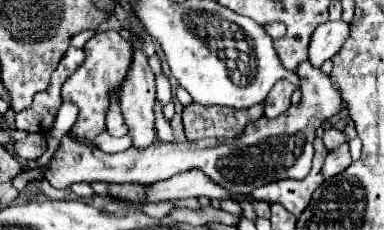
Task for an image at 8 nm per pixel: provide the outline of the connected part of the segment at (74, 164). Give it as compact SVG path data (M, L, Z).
M300 62L296 68L300 78L302 100L288 108L288 112L280 114L278 118L268 120L260 116L258 120L250 122L244 132L236 138L202 138L202 140L184 140L176 144L162 144L152 142L148 148L130 148L118 154L106 154L98 150L94 144L80 144L72 140L72 136L64 136L54 152L50 166L44 178L54 188L70 188L76 182L138 182L138 184L154 184L160 180L168 180L174 174L180 174L190 168L200 168L206 172L216 184L224 186L230 192L250 194L254 188L264 186L274 180L294 178L300 180L308 176L312 168L314 156L314 132L322 126L324 120L340 112L342 98L340 92L332 86L330 76L322 74L320 68L314 68L308 62Z

